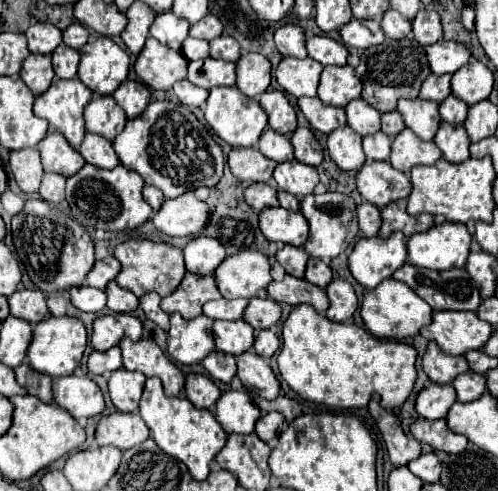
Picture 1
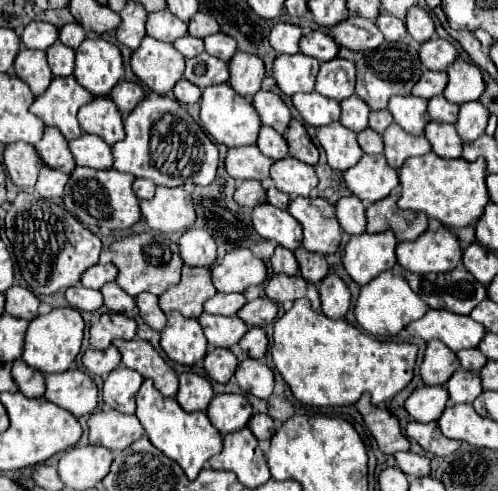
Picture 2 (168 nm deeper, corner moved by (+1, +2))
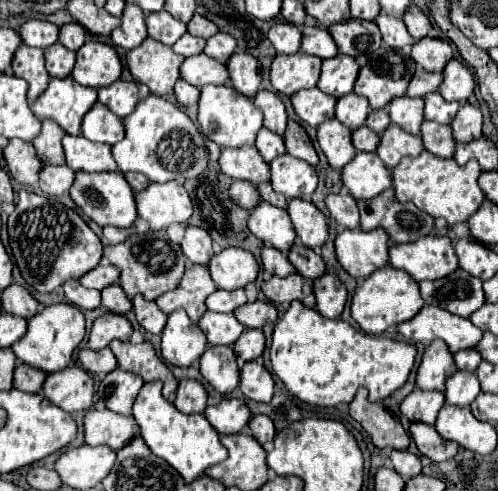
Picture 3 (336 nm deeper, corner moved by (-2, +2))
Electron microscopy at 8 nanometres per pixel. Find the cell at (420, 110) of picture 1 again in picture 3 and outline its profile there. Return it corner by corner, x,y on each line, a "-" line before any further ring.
404,95
404,97
396,97
392,103
388,103
390,121
412,135
420,133
420,125
424,121
422,109
424,109
424,101
420,97
412,99
412,97

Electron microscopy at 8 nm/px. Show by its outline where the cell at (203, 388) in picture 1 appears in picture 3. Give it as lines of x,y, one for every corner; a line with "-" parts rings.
184,379
178,385
176,391
176,399
174,399
174,407
180,413
202,413
206,407
206,389
192,379

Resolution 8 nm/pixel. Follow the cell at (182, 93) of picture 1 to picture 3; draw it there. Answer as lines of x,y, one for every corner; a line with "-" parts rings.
178,79
174,85
174,97
178,101
180,107
192,107
198,103
198,95
200,91
196,87
192,87
190,83
186,83
184,79

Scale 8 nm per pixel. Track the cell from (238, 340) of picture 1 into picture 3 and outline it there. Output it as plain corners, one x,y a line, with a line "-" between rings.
206,311
198,321
198,327
206,333
210,345
234,345
244,331
244,325
234,315
214,311

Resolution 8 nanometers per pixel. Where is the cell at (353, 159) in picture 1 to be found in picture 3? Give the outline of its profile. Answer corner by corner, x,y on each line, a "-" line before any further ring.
338,119
324,121
318,127
318,145
334,169
342,169
356,155
350,141
350,131

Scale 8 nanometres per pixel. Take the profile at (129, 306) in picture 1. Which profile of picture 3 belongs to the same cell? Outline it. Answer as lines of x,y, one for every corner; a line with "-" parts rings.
108,285
102,289
102,305
112,311
112,313
128,313
132,309
130,299
126,297
126,293
122,291
120,285

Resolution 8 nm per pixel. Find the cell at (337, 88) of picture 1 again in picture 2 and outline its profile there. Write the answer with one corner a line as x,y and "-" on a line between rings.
337,57
327,63
321,63
315,91
325,97
333,97
335,101
343,101
351,95
329,95
329,93
355,93
355,83
357,83
355,63

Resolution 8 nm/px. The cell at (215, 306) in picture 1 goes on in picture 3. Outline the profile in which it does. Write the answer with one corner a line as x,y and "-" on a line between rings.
218,289
206,299
206,307
216,313
232,313
236,307
246,303
246,293
244,289
234,289
234,291
224,291

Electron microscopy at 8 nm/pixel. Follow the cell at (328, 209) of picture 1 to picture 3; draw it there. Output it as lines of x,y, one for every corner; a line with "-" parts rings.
292,199
288,203
288,215
292,219
294,231
302,245
306,247
322,247
328,239
328,225
326,217
304,199

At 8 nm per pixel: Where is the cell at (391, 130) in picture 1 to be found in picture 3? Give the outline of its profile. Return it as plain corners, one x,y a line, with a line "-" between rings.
376,109
376,111
370,111
368,119
366,119
366,125
370,129
374,129
376,135
382,135
384,129
390,125
390,117
388,117
388,109

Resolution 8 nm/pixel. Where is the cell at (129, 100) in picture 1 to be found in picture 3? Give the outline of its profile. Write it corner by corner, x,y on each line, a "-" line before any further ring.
116,81
114,85
98,89
98,101
124,119
138,103
138,87
132,81

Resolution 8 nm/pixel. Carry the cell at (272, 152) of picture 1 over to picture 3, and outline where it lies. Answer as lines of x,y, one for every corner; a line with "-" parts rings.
264,127
260,129
260,133
258,133
258,137
256,137
256,149
258,149
258,153
262,155
262,159
264,159
266,163
270,163
274,157
286,153
286,149
284,149
284,139
282,139
280,135
264,129

